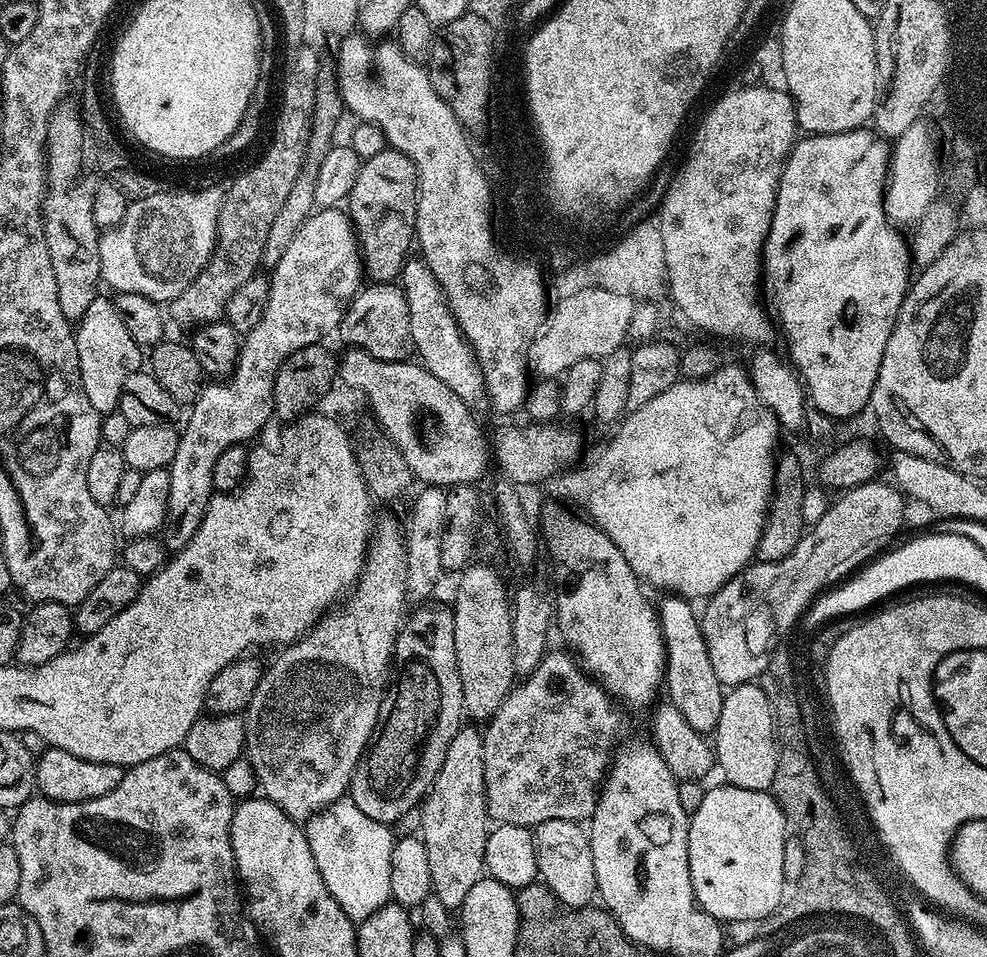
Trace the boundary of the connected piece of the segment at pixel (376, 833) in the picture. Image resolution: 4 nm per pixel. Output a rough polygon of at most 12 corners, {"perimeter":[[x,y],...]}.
{"perimeter":[[341,798],[303,825],[354,922],[392,900],[393,829]]}

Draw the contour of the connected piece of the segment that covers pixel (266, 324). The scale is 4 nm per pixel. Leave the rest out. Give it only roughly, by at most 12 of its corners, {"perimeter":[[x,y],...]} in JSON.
{"perimeter":[[347,211],[271,269],[231,376],[183,421],[162,543],[181,552],[214,462],[273,419],[279,367],[339,329],[365,279]]}

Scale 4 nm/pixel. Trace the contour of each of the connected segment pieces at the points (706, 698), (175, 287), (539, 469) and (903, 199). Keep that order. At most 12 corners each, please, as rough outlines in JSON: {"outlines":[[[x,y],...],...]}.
{"outlines":[[[679,594],[658,604],[667,703],[712,734],[726,691],[698,612]],[[221,189],[133,200],[101,231],[113,293],[171,302],[216,248]],[[561,422],[504,428],[492,448],[511,483],[575,465],[584,440]],[[917,122],[890,150],[884,212],[919,221],[939,193],[933,130]]]}

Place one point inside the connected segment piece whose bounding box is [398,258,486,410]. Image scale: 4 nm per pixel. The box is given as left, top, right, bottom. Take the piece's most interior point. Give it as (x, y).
(443, 349)

